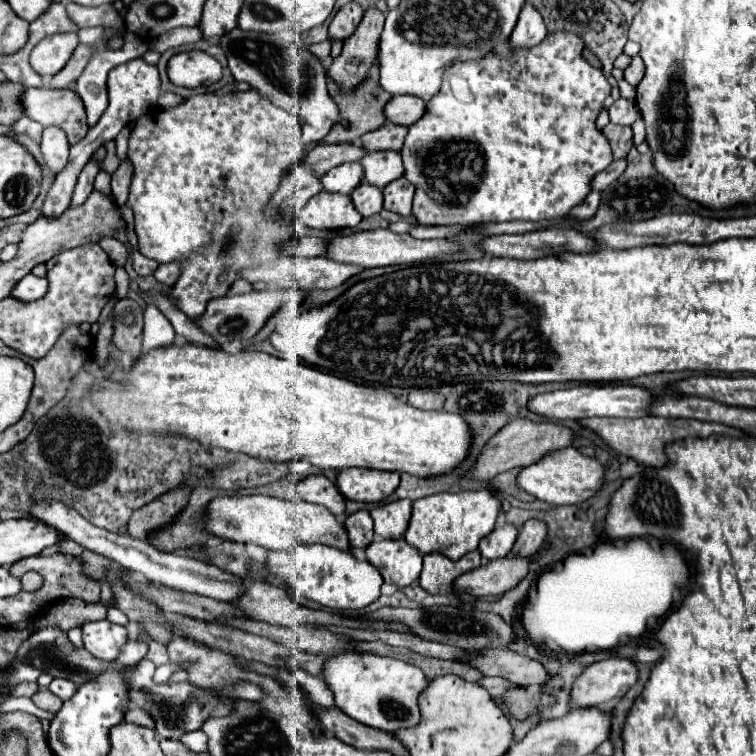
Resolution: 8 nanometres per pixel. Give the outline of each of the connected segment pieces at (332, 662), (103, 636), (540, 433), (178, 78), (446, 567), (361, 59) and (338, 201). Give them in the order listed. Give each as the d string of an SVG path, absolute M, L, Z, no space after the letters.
M346 652L328 658L328 662L324 664L322 678L334 692L336 706L360 724L384 730L388 734L396 734L398 730L406 730L420 724L418 698L424 692L424 684L428 684L430 680L422 674L420 668L412 664L370 652Z
M108 620L88 622L88 624L82 626L84 648L100 660L112 662L112 658L118 656L120 648L126 642L124 638L128 638L126 628L118 626L118 624L112 624Z
M514 418L504 426L484 448L480 454L474 470L470 472L470 478L474 480L492 480L494 476L508 472L512 468L524 468L530 464L536 464L540 458L544 458L550 452L556 452L560 448L568 448L574 440L574 432L566 426L554 424L554 422L532 422L526 418Z
M190 50L174 54L168 62L168 78L176 86L198 88L202 84L214 84L222 78L222 66L206 52Z
M478 550L468 552L460 560L448 560L442 554L428 554L424 556L424 566L418 584L428 592L428 594L456 594L454 592L454 580L478 568L482 564L482 556Z
M366 10L352 38L344 42L342 54L328 68L332 80L346 92L368 78L370 66L378 58L378 40L384 28L384 18L386 16L378 10Z
M320 192L298 212L298 220L314 230L342 230L358 226L362 216L354 210L350 196Z

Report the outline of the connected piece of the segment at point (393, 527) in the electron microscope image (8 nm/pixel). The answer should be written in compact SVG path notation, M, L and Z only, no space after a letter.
M396 500L378 508L370 510L374 520L374 534L376 538L400 538L410 520L410 500Z

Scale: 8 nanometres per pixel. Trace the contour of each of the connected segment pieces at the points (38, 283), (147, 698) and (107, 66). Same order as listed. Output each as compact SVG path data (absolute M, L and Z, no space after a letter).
M28 274L16 284L16 288L12 290L12 298L24 298L26 302L32 302L42 298L46 292L48 292L48 280Z
M146 658L142 660L134 672L130 674L130 680L132 680L132 706L136 708L142 708L142 710L148 710L156 722L156 732L158 736L164 736L164 738L180 738L182 734L186 732L192 732L192 730L198 730L204 720L208 718L208 714L212 712L212 708L218 704L216 700L216 694L210 694L206 690L200 690L188 682L180 682L180 684L172 684L172 686L164 686L164 684L154 684L152 682L152 676L154 676L154 670L156 666Z
M98 26L98 28L84 28L84 30L78 30L78 38L80 38L80 44L92 46L92 58L90 58L86 70L82 72L82 76L80 76L78 82L76 82L76 92L80 94L80 98L82 98L84 106L86 106L88 126L94 126L94 124L100 120L100 116L104 114L106 106L108 106L108 92L106 92L106 78L108 78L108 72L110 72L114 66L118 66L118 64L124 64L124 62L128 62L128 60L140 58L140 56L148 50L148 44L146 44L140 36L128 32L128 34L126 34L126 44L124 44L124 48L112 50L112 48L108 48L108 40L104 38L104 28L100 28L100 26Z

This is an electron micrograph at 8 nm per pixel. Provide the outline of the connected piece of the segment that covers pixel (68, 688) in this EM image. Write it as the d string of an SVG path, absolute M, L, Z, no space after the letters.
M54 678L48 688L50 688L50 692L56 694L60 700L68 700L68 698L72 698L72 694L76 692L76 684L74 684L74 682L68 682L68 680L64 680L64 678Z

